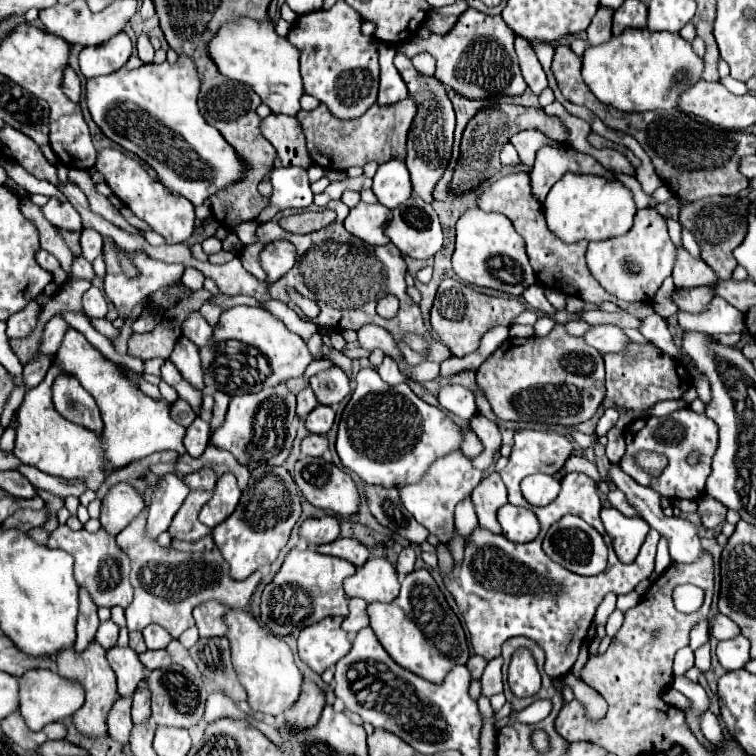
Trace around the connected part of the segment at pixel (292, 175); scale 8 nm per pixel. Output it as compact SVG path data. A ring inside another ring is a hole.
M272 168L270 172L273 193L269 205L257 218L259 223L271 220L280 210L287 208L308 208L312 204L312 190L304 168Z

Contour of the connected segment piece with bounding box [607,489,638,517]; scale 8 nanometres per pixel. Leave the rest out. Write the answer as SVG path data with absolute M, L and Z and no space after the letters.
M616 489L610 491L607 497L611 506L622 512L625 516L638 516L638 513L632 506L630 506L629 502L626 500L625 494L621 490Z

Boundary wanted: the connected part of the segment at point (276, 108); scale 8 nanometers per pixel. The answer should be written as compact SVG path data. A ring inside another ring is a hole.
M242 18L238 22L222 24L222 28L208 44L208 56L212 58L220 74L252 86L252 90L274 114L296 116L296 110L300 110L300 98L304 94L298 66L300 52L288 42L288 38L276 34L274 22Z

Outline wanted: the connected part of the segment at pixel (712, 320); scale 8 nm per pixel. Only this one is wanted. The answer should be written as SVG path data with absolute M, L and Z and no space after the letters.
M716 296L706 314L690 314L678 312L678 324L682 332L704 332L704 334L742 334L744 330L744 314L728 304L724 298Z

